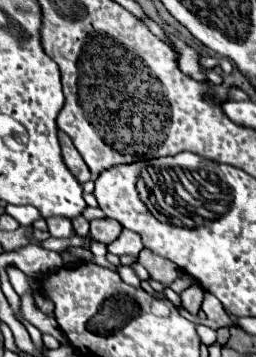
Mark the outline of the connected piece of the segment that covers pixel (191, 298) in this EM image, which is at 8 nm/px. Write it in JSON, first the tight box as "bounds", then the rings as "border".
{"bounds":[180,285,204,315],"border":[[[190,285],[186,291],[180,293],[180,297],[182,297],[182,307],[188,313],[198,315],[200,305],[202,305],[202,297],[204,297],[204,289],[200,285]]]}

